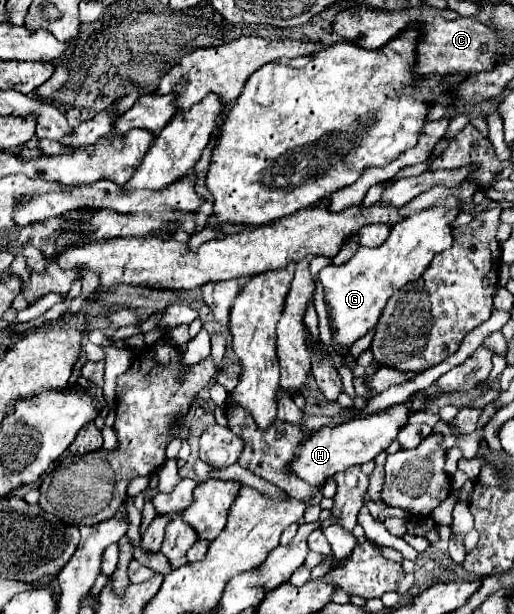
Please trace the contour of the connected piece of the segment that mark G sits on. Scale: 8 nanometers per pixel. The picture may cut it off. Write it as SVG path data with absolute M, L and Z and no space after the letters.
M465 185L447 189L435 187L415 197L399 209L406 219L393 223L387 241L381 247L359 251L343 265L327 265L321 269L319 279L325 287L325 301L331 305L333 325L337 327L335 341L343 347L351 347L367 329L375 327L387 301L409 281L417 281L429 267L433 257L453 245L453 221L461 213L463 203L471 203L473 191Z

